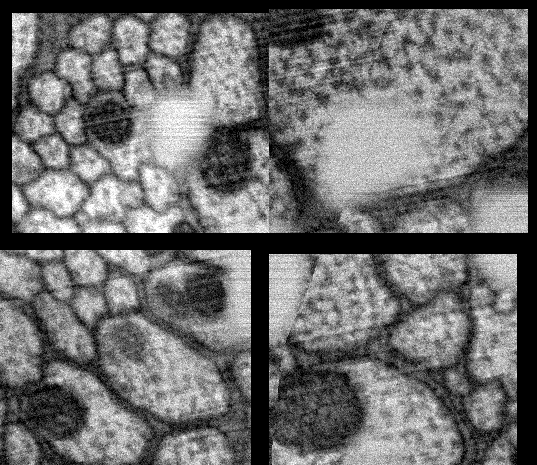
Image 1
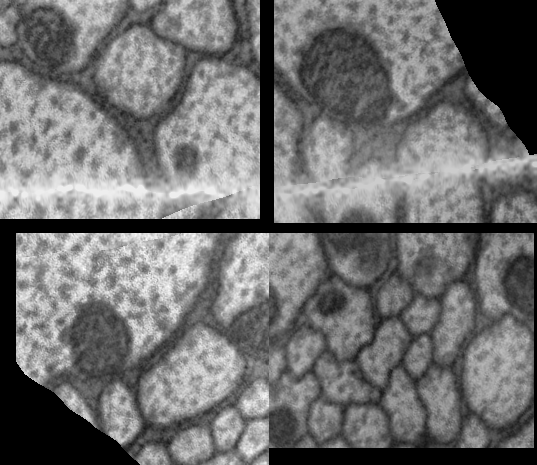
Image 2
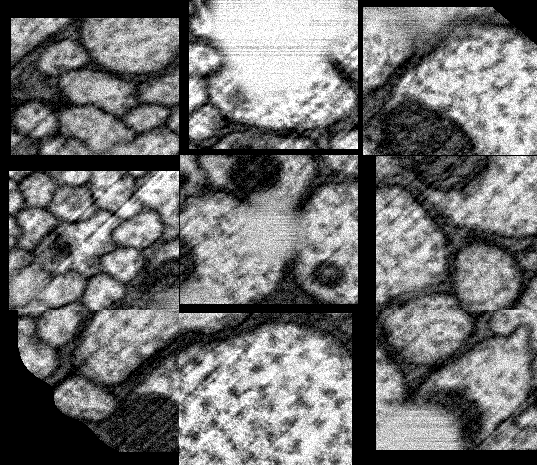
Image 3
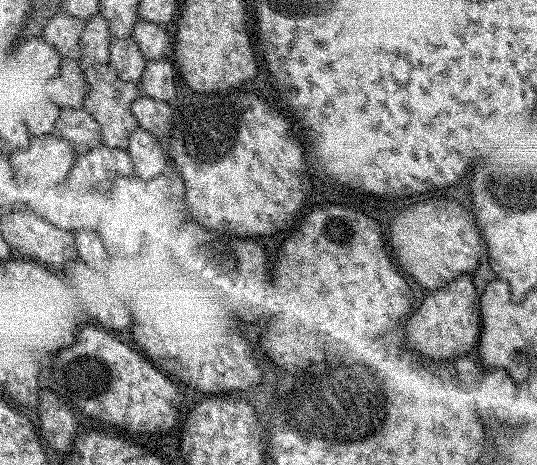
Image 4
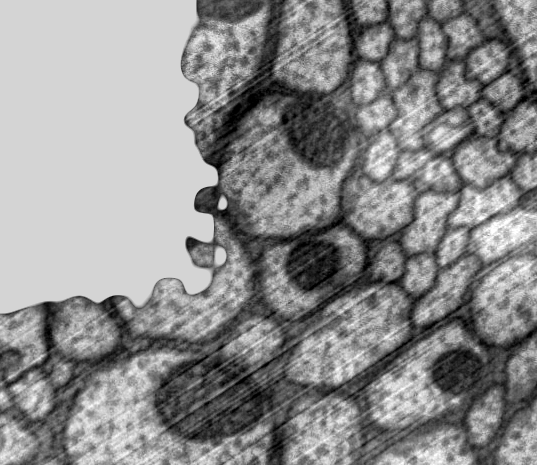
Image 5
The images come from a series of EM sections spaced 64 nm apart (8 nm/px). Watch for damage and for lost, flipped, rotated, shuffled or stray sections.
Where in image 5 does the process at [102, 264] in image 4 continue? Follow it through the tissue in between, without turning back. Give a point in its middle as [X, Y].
[454, 241]

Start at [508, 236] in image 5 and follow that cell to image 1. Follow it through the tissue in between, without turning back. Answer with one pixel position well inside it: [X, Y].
[15, 276]

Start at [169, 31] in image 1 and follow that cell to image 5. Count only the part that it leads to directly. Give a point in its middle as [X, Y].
[369, 0]

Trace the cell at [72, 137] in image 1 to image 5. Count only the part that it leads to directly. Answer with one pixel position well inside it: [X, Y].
[454, 92]

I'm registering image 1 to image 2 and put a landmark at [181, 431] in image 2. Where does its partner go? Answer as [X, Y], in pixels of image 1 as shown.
[189, 33]

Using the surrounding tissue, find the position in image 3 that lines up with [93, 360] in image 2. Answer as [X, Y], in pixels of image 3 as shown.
[135, 429]

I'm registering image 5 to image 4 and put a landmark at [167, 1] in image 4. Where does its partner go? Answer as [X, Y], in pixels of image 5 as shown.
[361, 4]

